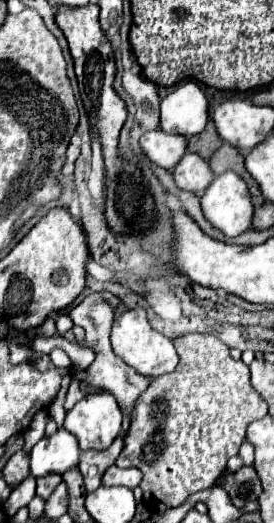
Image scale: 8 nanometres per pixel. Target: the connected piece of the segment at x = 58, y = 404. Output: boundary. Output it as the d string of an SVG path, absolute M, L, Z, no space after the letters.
M61 389L59 391L59 395L55 397L55 401L51 403L51 407L49 407L49 415L57 421L57 425L61 427L63 425L63 419L65 419L65 409L63 409L63 399L65 399L65 391Z

